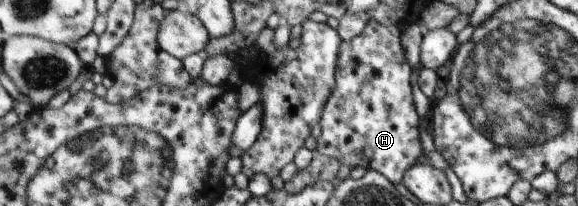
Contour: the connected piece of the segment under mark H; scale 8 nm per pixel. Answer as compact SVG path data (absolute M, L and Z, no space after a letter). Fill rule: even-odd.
M370 20L360 35L350 41L341 41L335 86L321 115L322 133L316 144L316 153L337 159L350 168L361 165L367 170L376 170L395 185L402 183L406 170L416 164L416 159L423 153L418 130L421 119L414 106L410 85L411 68L400 40L400 31L396 25L385 26Z

